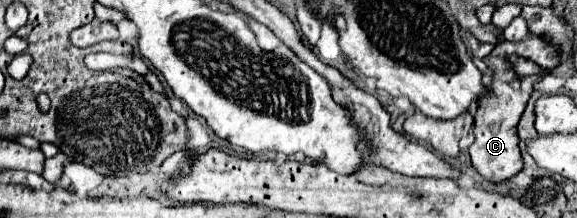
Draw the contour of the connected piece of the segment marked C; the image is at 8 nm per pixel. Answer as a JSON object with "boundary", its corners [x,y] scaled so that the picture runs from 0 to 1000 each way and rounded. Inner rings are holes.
{"boundary":[[[920,156],[906,183],[906,193],[868,193],[858,211],[858,229],[841,257],[841,284],[847,312],[858,321],[858,367],[847,404],[847,431],[841,431],[830,468],[830,495],[823,514],[823,651],[813,670],[813,716],[816,716],[816,752],[820,771],[847,835],[875,835],[882,817],[889,817],[893,798],[903,789],[906,771],[906,725],[899,697],[899,624],[896,624],[896,560],[910,505],[910,477],[920,440],[924,385],[931,367],[938,367],[938,349],[917,349],[917,358],[896,358],[889,339],[889,321],[879,303],[875,266],[882,248],[896,248],[906,266],[917,266],[924,284],[931,284],[934,303],[941,303],[945,321],[955,321],[965,294],[965,257],[969,239],[951,211],[951,193],[945,193],[941,174],[920,174]]]}

